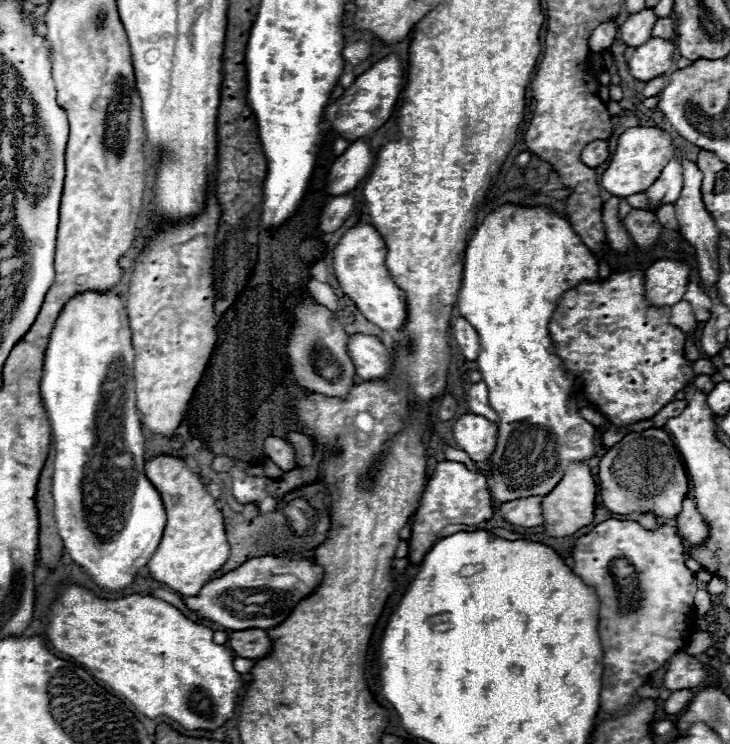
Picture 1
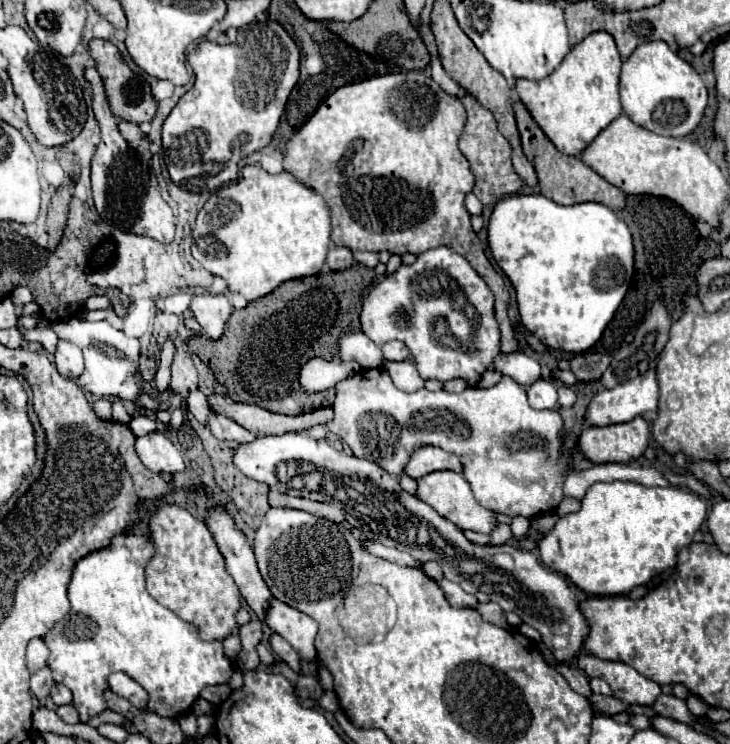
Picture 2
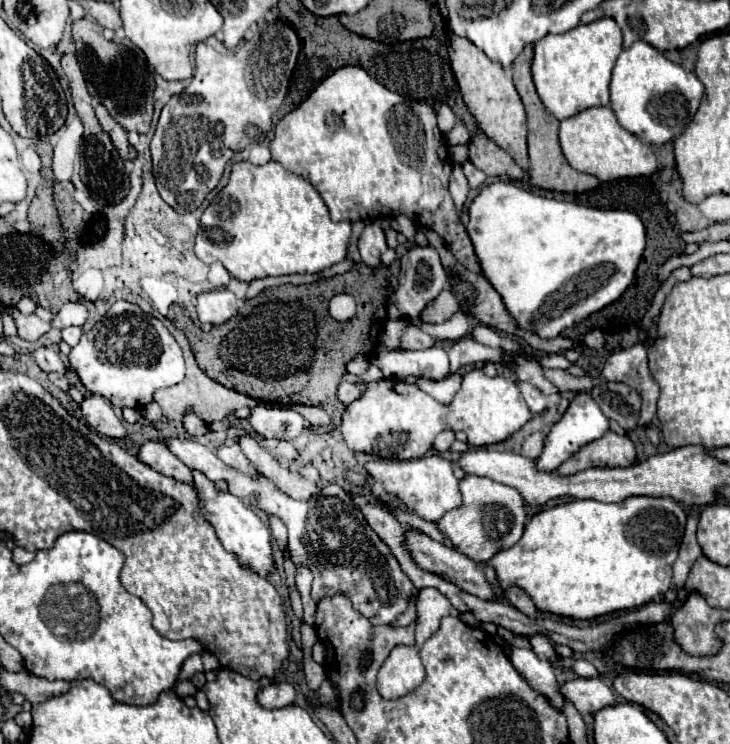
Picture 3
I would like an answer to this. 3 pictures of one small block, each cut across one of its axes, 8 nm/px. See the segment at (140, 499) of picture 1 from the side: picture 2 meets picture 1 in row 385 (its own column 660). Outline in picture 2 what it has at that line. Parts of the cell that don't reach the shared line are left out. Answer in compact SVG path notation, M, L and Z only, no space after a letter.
M666 42L640 44L634 54L622 64L620 100L624 114L642 128L660 136L686 136L702 120L708 102L708 90L702 76L680 56L676 56Z

